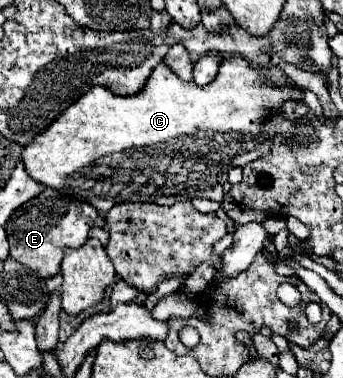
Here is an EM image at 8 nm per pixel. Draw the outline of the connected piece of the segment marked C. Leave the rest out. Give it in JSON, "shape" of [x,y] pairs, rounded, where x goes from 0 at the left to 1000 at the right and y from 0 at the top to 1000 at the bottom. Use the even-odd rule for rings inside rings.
{"shape":[[[711,151],[653,156],[636,204],[601,230],[519,209],[478,177],[478,167],[466,167],[437,193],[420,235],[397,251],[356,257],[321,246],[315,230],[268,230],[64,399],[64,431],[93,474],[181,511],[216,511],[216,521],[257,532],[297,563],[315,563],[332,542],[367,532],[507,542],[513,532],[583,521],[641,537],[653,521],[647,489],[665,479],[671,442],[711,442],[793,394],[793,378],[764,352],[764,331],[822,299],[834,267],[880,262],[886,246],[875,230],[816,230],[787,220]]]}

